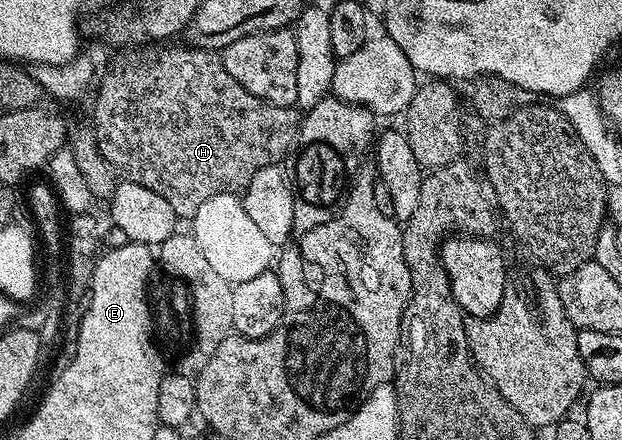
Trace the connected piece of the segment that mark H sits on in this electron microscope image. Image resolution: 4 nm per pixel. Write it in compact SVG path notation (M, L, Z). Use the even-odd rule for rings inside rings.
M162 43L157 47L138 47L133 51L122 51L114 61L114 66L107 71L97 82L98 94L94 97L94 138L100 147L100 155L109 163L111 169L117 171L125 180L140 183L140 187L148 187L148 191L156 191L156 195L162 196L170 206L172 211L180 219L193 218L195 211L208 199L212 199L221 193L241 194L246 185L260 171L260 167L277 165L283 160L282 156L286 152L289 154L295 148L298 140L298 126L300 124L300 113L297 108L288 105L273 105L256 95L252 91L244 91L228 71L224 71L224 63L221 56L212 49L196 49L189 43L174 45L178 43Z

